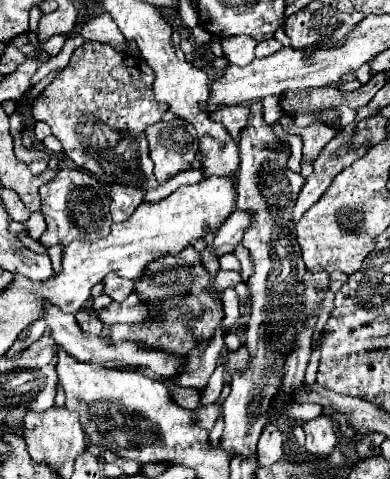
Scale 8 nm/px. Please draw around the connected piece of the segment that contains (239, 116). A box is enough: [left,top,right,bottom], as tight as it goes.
[208,106,248,142]

